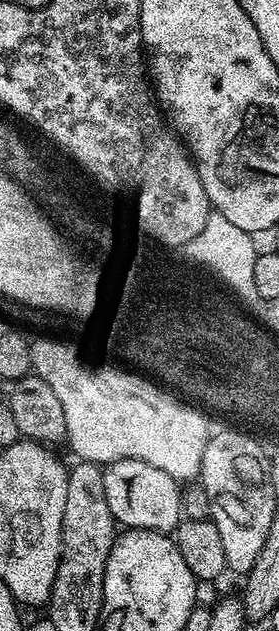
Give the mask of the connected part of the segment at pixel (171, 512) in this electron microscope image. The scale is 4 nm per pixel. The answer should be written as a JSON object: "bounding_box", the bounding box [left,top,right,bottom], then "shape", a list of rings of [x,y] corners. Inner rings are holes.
{"bounding_box":[103,459,181,534],"shape":[[[117,459],[103,469],[105,479],[105,499],[109,503],[109,511],[115,516],[120,526],[128,529],[148,529],[158,533],[170,534],[181,520],[181,485],[174,481],[161,467],[153,467],[153,463],[141,463],[141,459]]]}

